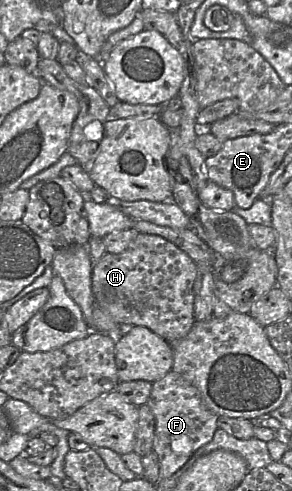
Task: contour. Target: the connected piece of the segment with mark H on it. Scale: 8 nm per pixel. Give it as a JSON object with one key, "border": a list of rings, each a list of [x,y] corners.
{"border":[[[139,233],[123,252],[106,252],[93,263],[94,305],[116,323],[144,326],[172,344],[184,338],[194,324],[196,276],[196,264],[183,250],[161,236]]]}

